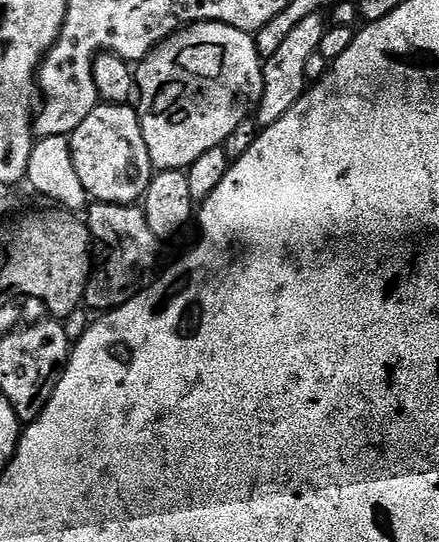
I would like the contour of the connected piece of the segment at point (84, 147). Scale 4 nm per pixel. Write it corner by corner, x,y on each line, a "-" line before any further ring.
102,102
75,129
71,136
75,173
83,181
83,189
90,200
99,203
136,204
149,188
155,168
147,141
143,141
141,117
132,106
123,103

